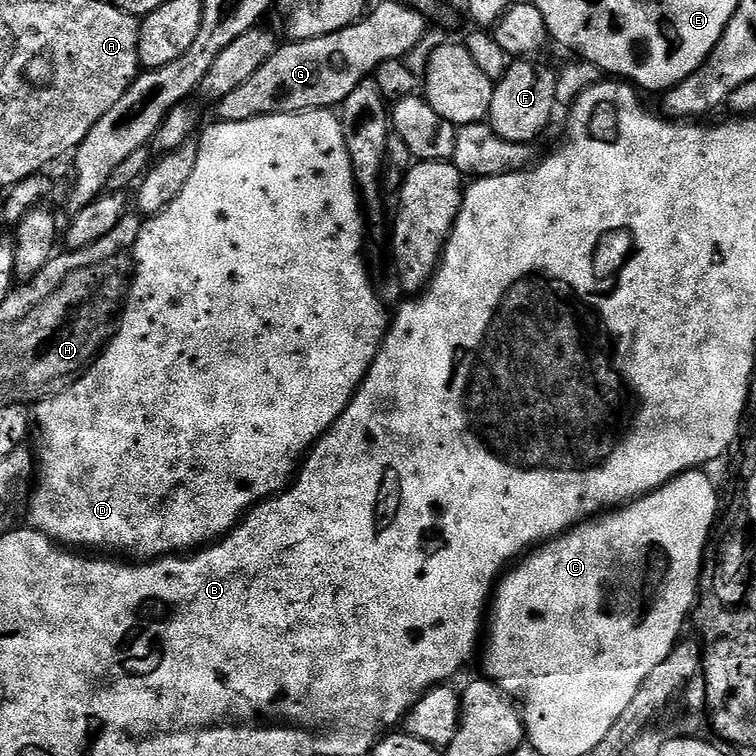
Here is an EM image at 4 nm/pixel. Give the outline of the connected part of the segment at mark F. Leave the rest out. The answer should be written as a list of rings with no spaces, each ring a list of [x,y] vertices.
[[[520,58],[509,63],[507,70],[495,81],[492,90],[492,101],[488,107],[487,123],[502,140],[511,144],[531,145],[548,128],[552,120],[552,111],[558,108],[556,102],[557,73],[547,72],[544,68]]]

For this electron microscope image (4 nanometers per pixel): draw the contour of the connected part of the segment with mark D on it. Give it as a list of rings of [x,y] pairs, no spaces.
[[[315,108],[309,112],[259,116],[250,118],[246,122],[212,122],[212,125],[205,130],[204,137],[202,136],[203,132],[198,140],[198,162],[194,162],[194,170],[190,174],[190,179],[186,181],[186,186],[182,186],[182,194],[178,194],[178,198],[174,198],[174,202],[170,202],[166,210],[143,221],[136,239],[134,275],[131,277],[130,291],[126,296],[127,304],[119,317],[114,335],[83,376],[79,376],[65,392],[39,401],[34,408],[34,424],[37,429],[40,427],[40,452],[38,448],[38,479],[30,493],[30,507],[26,512],[26,520],[28,516],[27,523],[37,532],[49,536],[53,542],[72,550],[95,550],[100,554],[119,554],[132,562],[147,562],[161,560],[164,556],[188,554],[228,535],[243,520],[253,504],[260,504],[272,496],[277,496],[293,483],[304,457],[311,452],[312,445],[322,439],[326,430],[330,430],[330,426],[334,426],[334,422],[344,413],[346,406],[360,389],[365,374],[370,370],[372,359],[375,358],[380,347],[380,342],[388,331],[389,313],[384,313],[384,308],[380,305],[380,296],[376,293],[371,278],[368,277],[368,264],[364,261],[364,216],[360,213],[362,200],[358,195],[339,115],[326,108]]]

